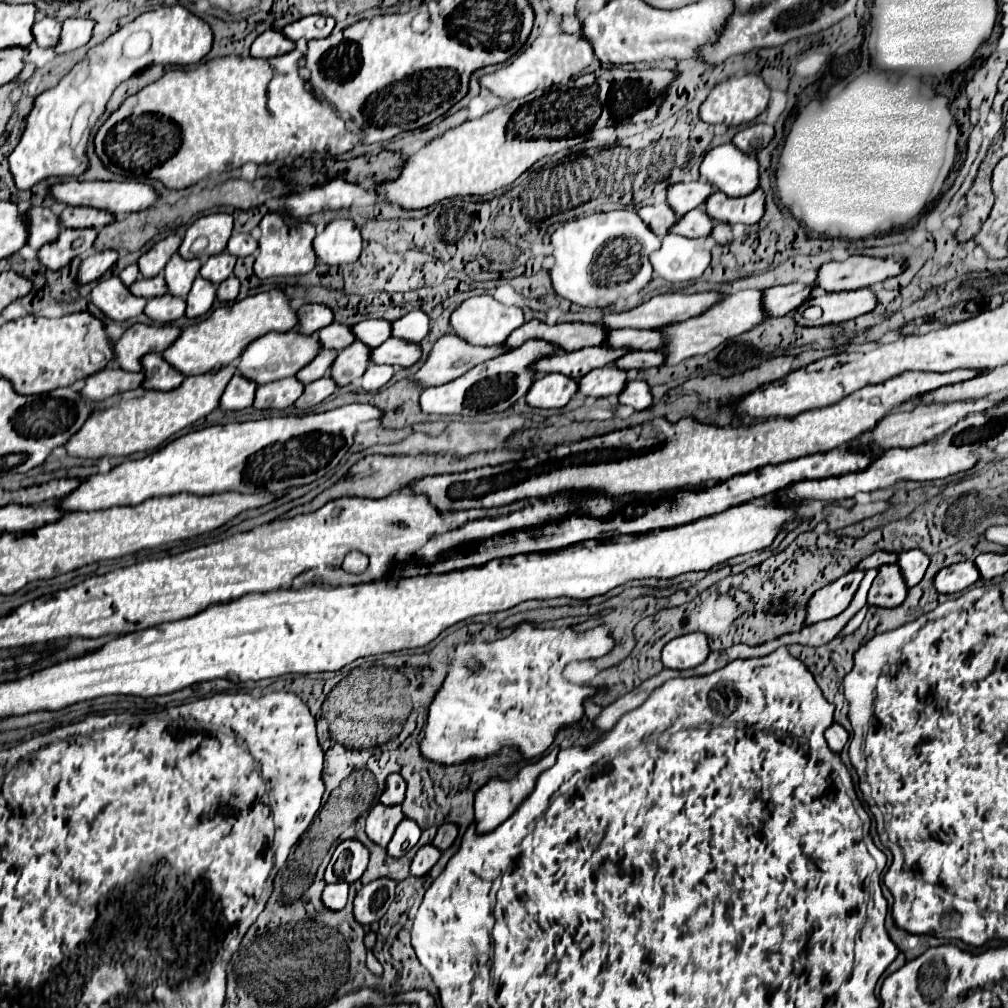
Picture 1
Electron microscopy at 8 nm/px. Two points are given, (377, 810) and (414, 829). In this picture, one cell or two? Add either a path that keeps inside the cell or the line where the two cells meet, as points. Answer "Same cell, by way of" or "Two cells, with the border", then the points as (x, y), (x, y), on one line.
Two cells, with the border (387, 849), (387, 845), (390, 843), (398, 824), (405, 817)

